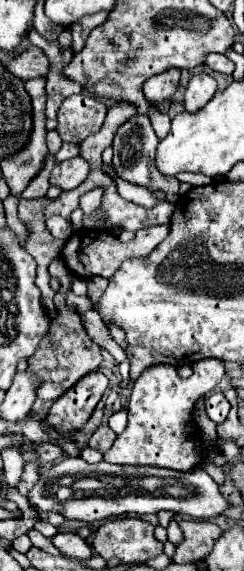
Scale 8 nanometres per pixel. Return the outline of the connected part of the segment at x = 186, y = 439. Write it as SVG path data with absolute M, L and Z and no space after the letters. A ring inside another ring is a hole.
M206 358L194 364L194 374L186 380L178 376L178 370L168 364L150 366L134 382L128 402L128 426L114 440L104 460L110 464L132 464L132 466L158 466L170 470L190 472L200 466L206 458L206 450L200 450L194 434L194 406L206 394L204 388L196 388L196 370L212 370L224 366L216 358Z

